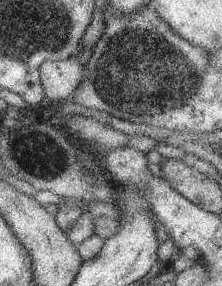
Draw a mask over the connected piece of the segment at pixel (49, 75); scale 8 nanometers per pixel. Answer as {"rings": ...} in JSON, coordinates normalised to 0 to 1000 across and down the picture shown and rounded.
{"rings":[[[324,189],[266,213],[189,217],[176,252],[207,360],[252,360],[324,343],[387,245],[374,210]]]}

